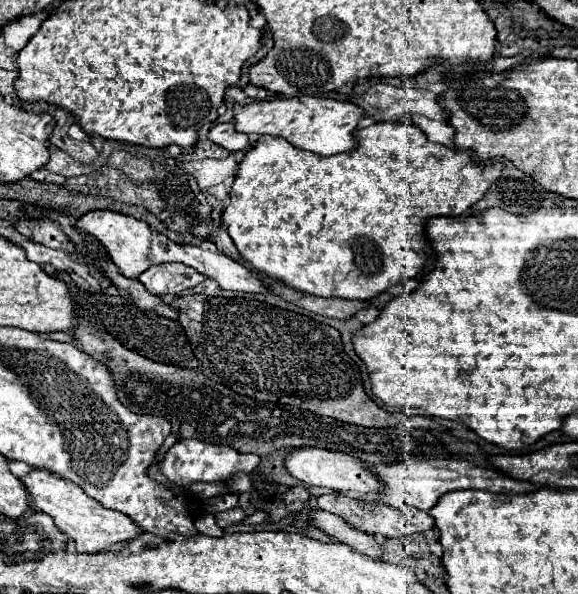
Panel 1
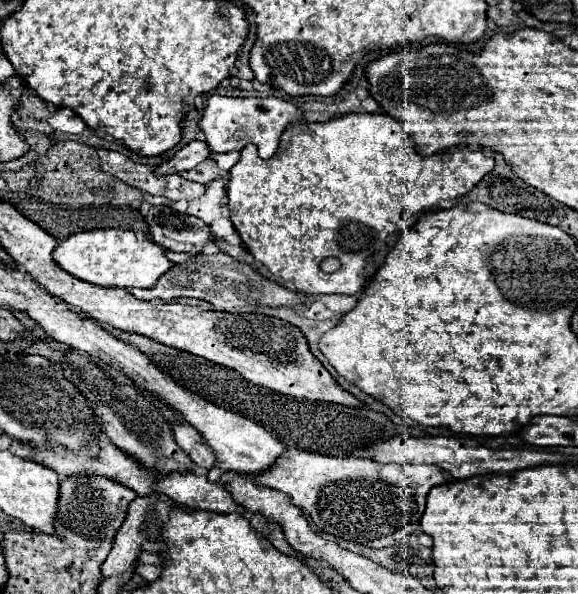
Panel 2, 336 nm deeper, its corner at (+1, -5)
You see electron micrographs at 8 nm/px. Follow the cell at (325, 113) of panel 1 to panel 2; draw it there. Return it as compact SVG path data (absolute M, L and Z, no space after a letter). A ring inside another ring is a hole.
M212 94L202 110L198 128L204 132L204 142L208 144L210 152L232 152L242 150L246 144L256 144L258 156L268 160L276 152L286 124L298 120L300 116L302 110L282 98L226 98Z

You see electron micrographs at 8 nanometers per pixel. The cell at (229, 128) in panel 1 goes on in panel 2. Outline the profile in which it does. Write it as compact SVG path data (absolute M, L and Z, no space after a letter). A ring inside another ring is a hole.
M192 140L186 146L182 146L168 162L162 162L160 166L154 168L154 172L158 176L166 176L166 174L176 174L176 172L184 172L194 168L196 164L200 164L202 160L210 158L210 150L206 146L206 142L202 144L202 140Z

